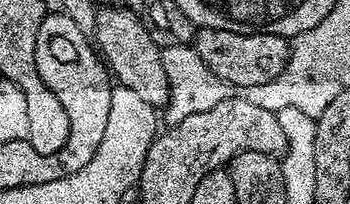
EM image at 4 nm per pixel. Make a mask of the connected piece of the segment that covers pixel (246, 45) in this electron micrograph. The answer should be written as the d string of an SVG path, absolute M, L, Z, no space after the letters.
M204 26L195 33L192 47L208 70L230 88L267 84L284 72L290 59L290 42L278 34L241 34Z

